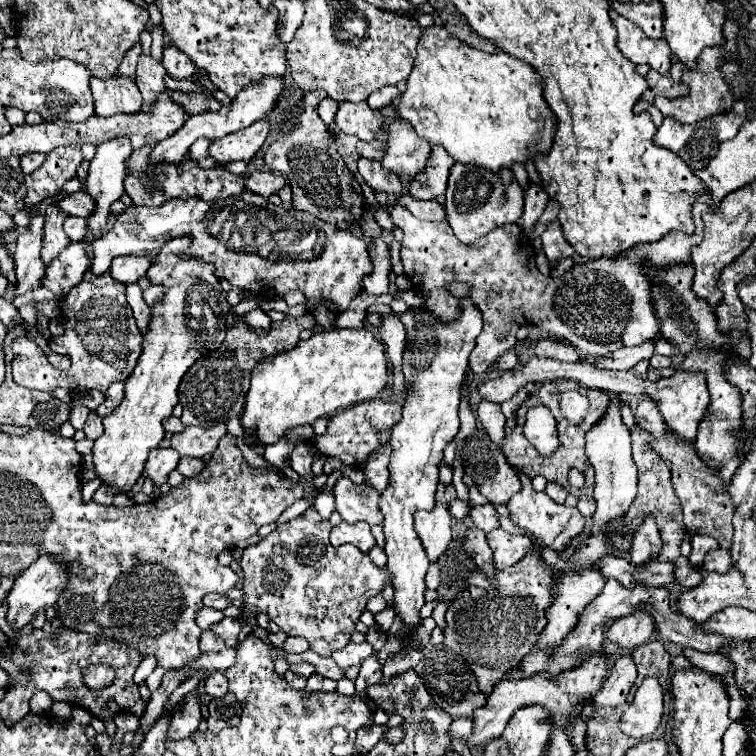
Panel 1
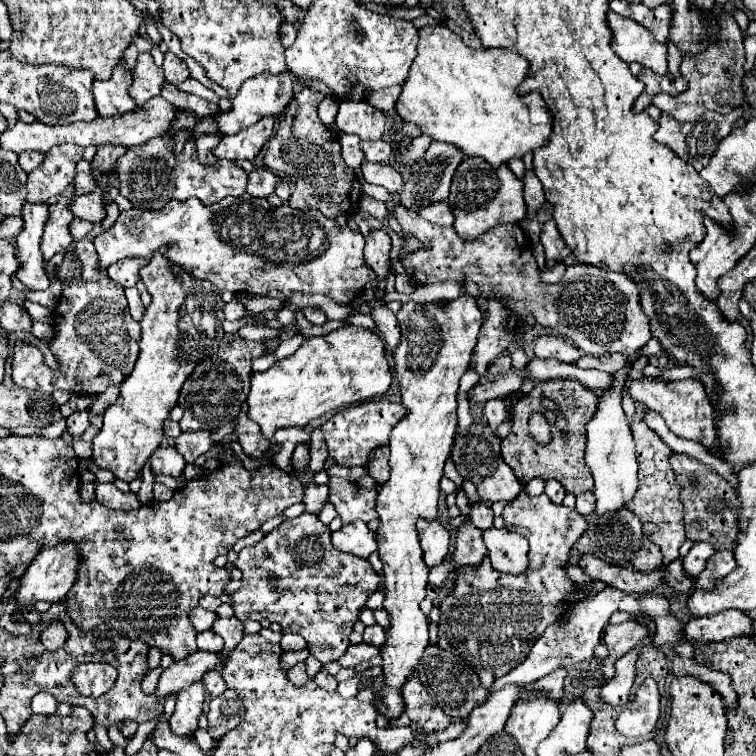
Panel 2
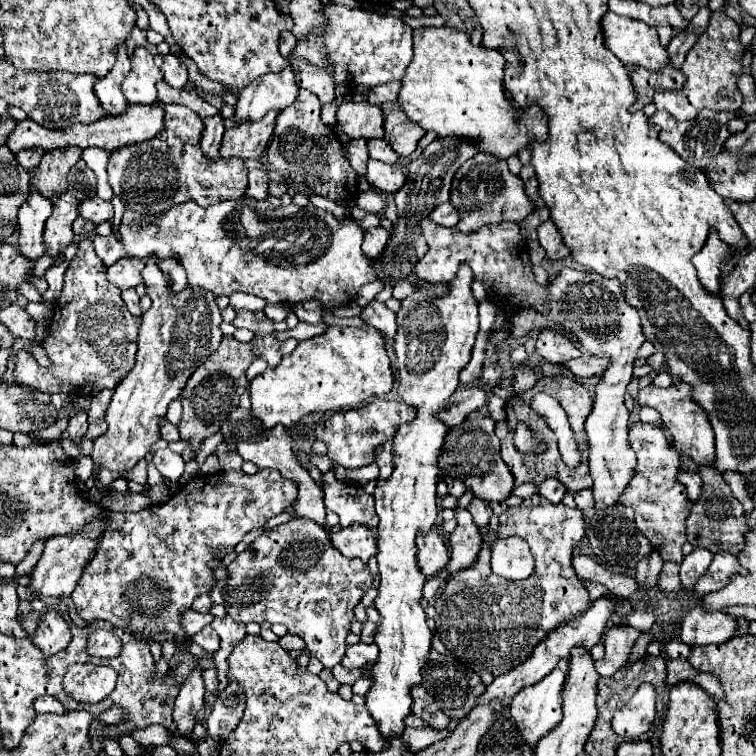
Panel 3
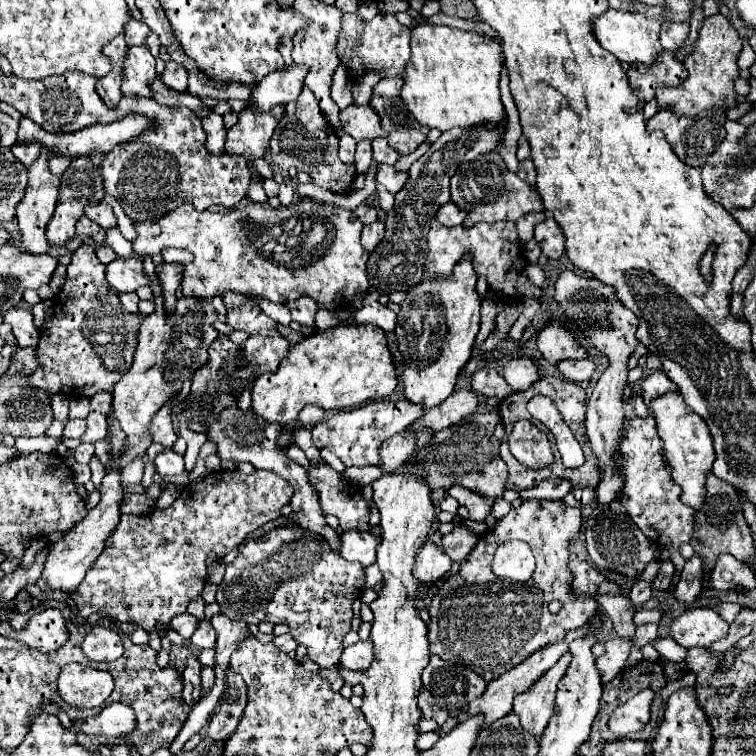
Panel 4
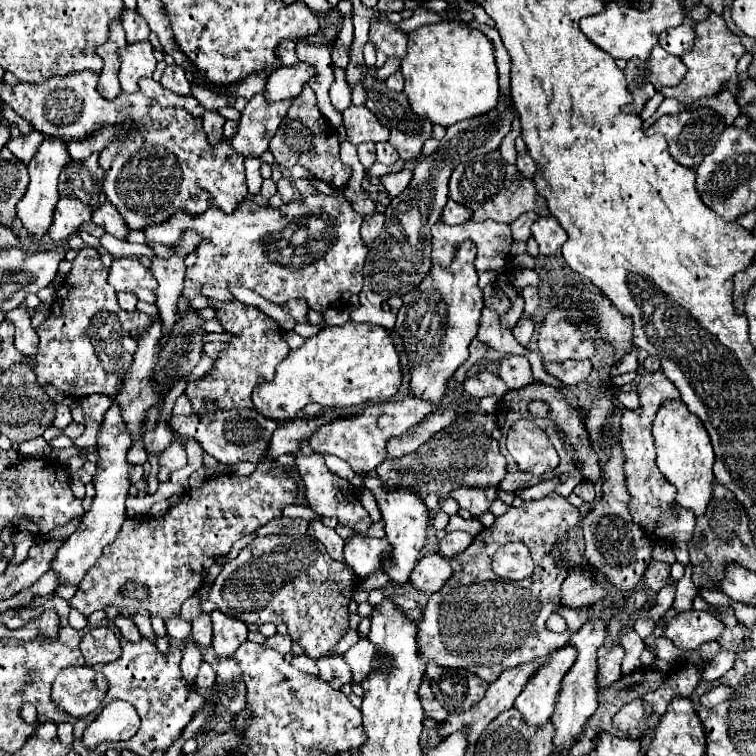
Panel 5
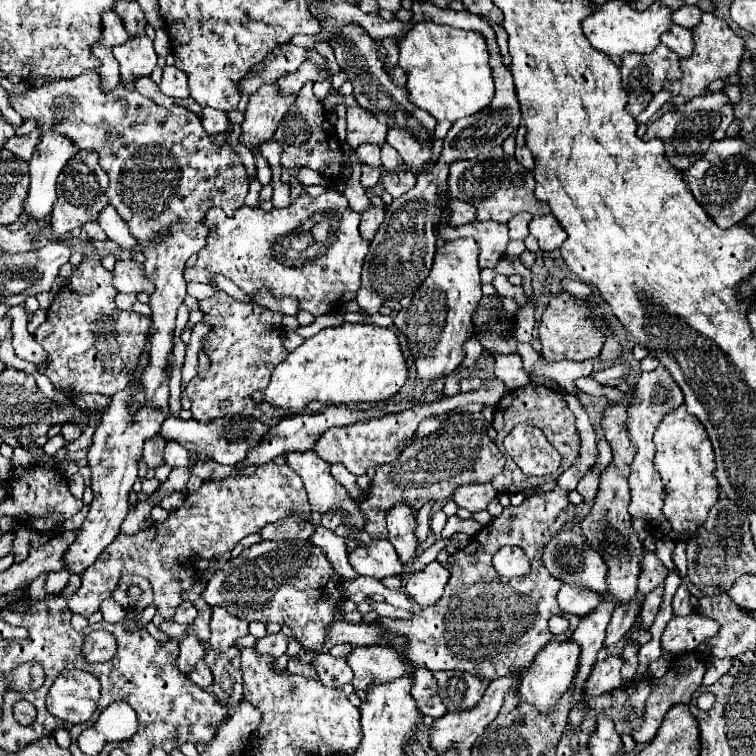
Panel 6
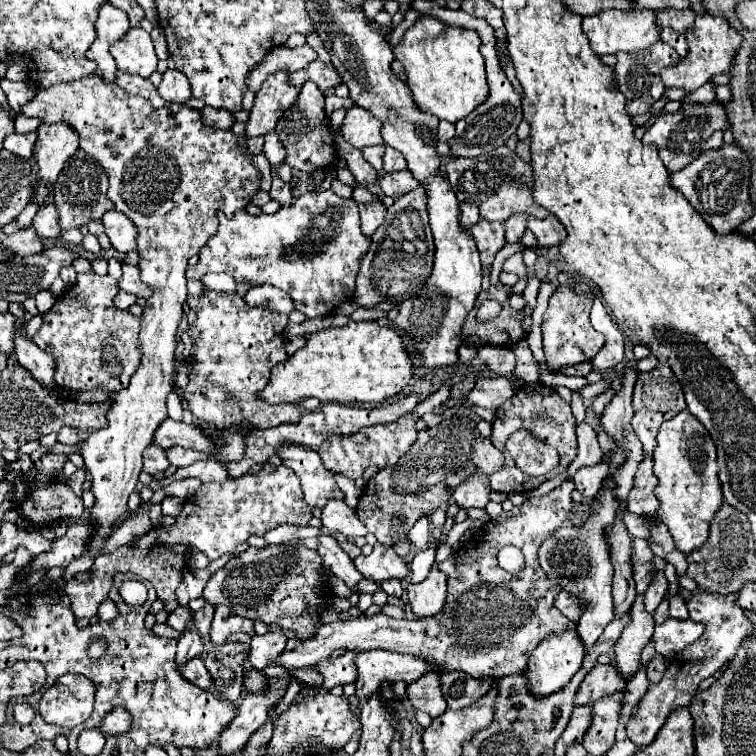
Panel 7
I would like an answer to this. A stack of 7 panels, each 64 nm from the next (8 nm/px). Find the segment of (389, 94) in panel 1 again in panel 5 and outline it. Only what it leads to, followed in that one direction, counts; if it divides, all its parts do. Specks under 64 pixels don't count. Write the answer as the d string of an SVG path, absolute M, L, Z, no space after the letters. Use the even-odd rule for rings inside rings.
M396 70L392 76L388 76L386 78L386 86L392 92L402 92L402 88L404 88L404 76L402 76L402 72Z

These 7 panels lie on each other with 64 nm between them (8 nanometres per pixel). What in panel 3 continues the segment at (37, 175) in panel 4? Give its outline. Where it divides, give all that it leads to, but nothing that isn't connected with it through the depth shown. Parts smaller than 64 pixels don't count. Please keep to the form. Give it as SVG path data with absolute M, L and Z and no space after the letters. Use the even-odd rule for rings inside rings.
M30 184L30 194L28 200L20 206L18 212L18 248L24 256L36 258L46 252L42 232L44 232L44 222L52 214L52 198L42 196L32 184Z

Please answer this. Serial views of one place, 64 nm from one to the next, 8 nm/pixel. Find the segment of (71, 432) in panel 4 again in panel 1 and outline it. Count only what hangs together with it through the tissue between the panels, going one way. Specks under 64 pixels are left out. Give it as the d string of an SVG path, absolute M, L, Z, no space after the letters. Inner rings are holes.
M76 406L76 408L70 412L70 420L68 420L68 422L70 422L76 430L82 430L82 426L84 426L88 414L90 414L88 408L84 408L84 406Z

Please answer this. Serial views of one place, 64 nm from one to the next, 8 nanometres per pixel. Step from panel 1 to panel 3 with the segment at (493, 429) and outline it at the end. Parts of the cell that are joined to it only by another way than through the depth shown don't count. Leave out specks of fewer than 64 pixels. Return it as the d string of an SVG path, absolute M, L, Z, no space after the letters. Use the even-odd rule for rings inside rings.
M492 396L488 404L488 412L494 420L504 420L504 400L498 396Z

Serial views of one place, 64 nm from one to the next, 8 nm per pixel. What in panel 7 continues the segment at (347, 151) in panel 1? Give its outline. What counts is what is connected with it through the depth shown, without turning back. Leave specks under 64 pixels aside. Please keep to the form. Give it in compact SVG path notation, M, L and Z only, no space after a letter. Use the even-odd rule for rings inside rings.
M370 146L370 148L364 148L364 158L368 160L368 164L376 170L376 172L382 172L382 156L384 156L384 146Z

